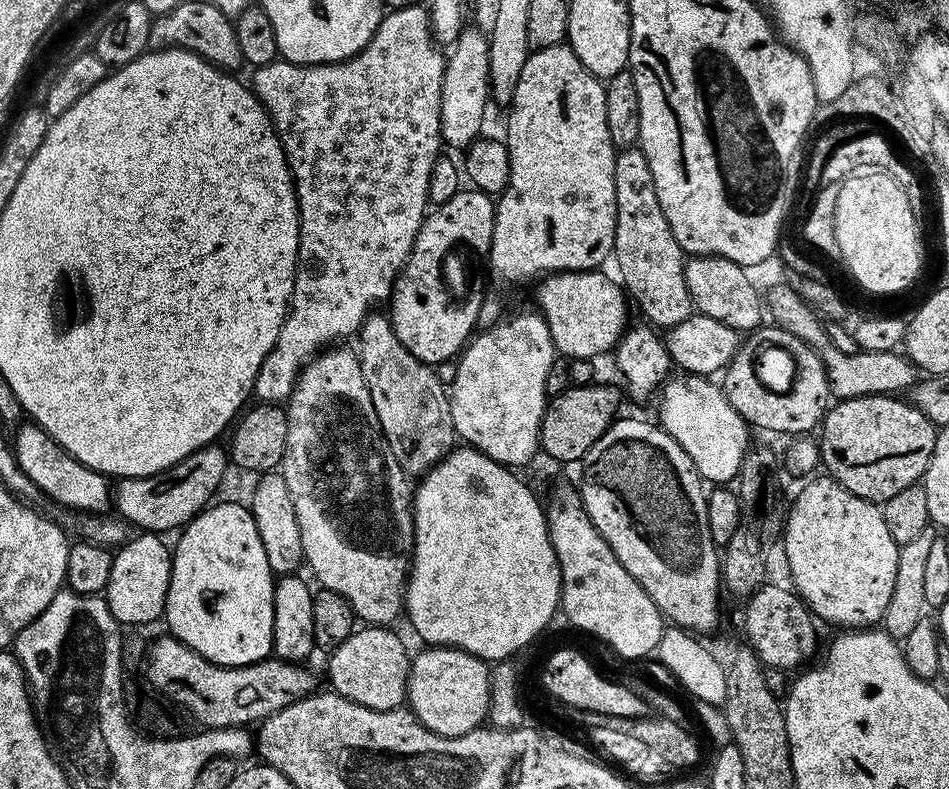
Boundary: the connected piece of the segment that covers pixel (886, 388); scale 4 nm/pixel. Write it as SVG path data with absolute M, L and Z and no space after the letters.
M785 282L778 284L777 288L766 292L766 308L770 316L776 319L773 320L775 327L794 334L794 338L802 338L802 342L806 342L820 355L820 360L828 375L829 393L837 401L858 398L859 396L902 394L917 383L918 369L916 365L908 359L907 355L901 354L899 351L866 352L860 350L853 356L847 356L836 350L827 336L825 321L817 315L813 307Z

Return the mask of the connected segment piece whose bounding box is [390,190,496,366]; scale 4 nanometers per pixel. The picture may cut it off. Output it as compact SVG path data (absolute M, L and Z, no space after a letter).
M479 190L458 191L454 198L435 205L425 215L412 253L396 276L390 297L393 332L406 350L424 364L437 366L459 357L476 332L481 293L464 294L461 300L455 300L457 297L444 280L444 260L460 248L488 253L492 249L495 213L493 197Z

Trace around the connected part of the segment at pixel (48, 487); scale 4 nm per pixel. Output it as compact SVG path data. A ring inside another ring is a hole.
M24 422L19 425L15 429L16 433L16 444L14 440L14 451L16 453L16 461L18 462L18 466L22 466L22 470L26 474L26 478L30 478L30 482L34 482L34 486L38 486L38 490L42 493L44 493L45 497L49 501L53 500L56 504L61 504L62 507L68 508L64 510L71 510L73 513L76 514L104 514L109 511L110 508L110 480L109 477L105 476L102 472L95 472L93 468L90 466L86 466L82 463L81 460L76 460L72 455L69 454L66 449L55 440L55 438L45 430L45 428L40 427L39 424L35 422Z

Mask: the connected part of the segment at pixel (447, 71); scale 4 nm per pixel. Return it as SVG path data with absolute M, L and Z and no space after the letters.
M467 25L447 55L442 84L442 117L439 118L441 139L459 150L465 149L480 135L490 106L489 42L475 25Z

